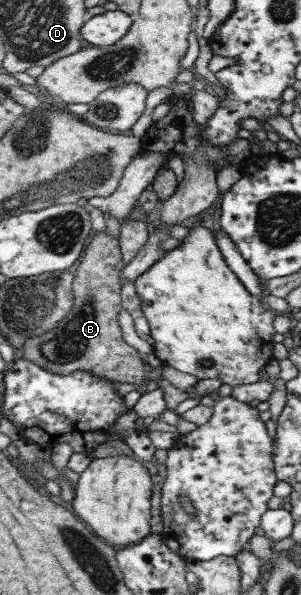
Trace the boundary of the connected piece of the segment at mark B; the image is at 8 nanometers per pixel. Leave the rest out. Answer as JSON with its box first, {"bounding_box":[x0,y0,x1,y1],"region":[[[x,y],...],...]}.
{"bounding_box":[17,232,146,386],"region":[[[106,232],[94,233],[93,235],[92,241],[84,250],[84,256],[73,267],[73,278],[71,279],[73,303],[68,314],[56,322],[49,331],[25,338],[17,355],[54,374],[67,375],[77,370],[83,370],[114,382],[128,382],[144,386],[146,381],[142,369],[144,360],[140,358],[134,348],[122,339],[118,323],[116,323],[116,316],[121,308],[118,290],[119,272],[123,267],[119,238],[112,238]]]}

